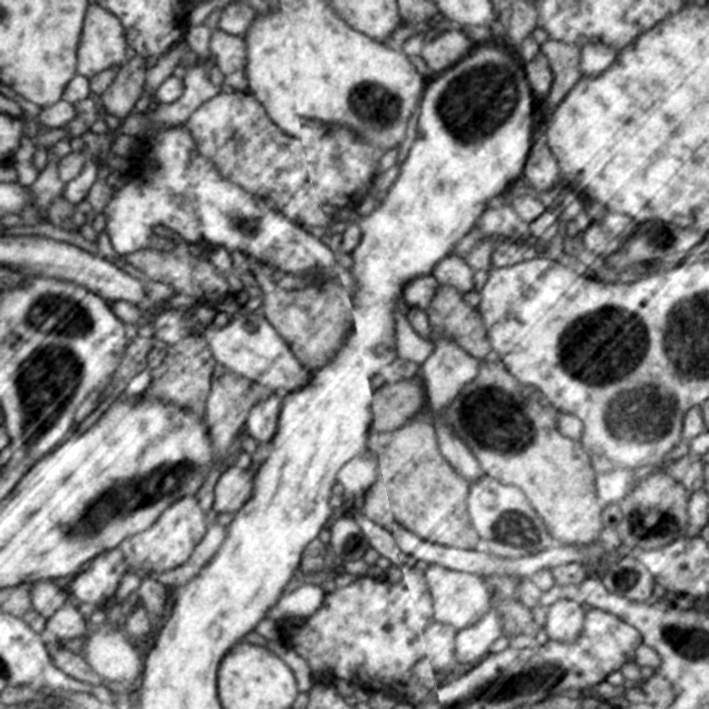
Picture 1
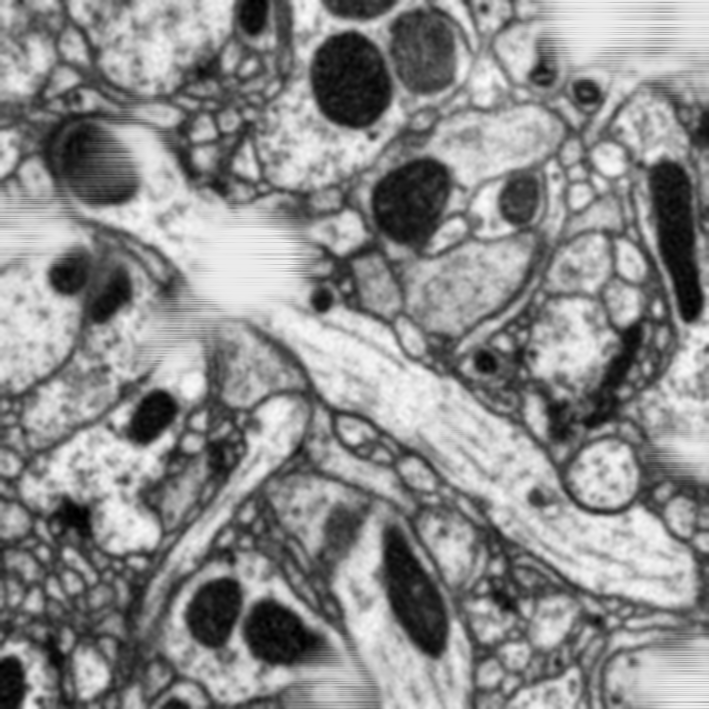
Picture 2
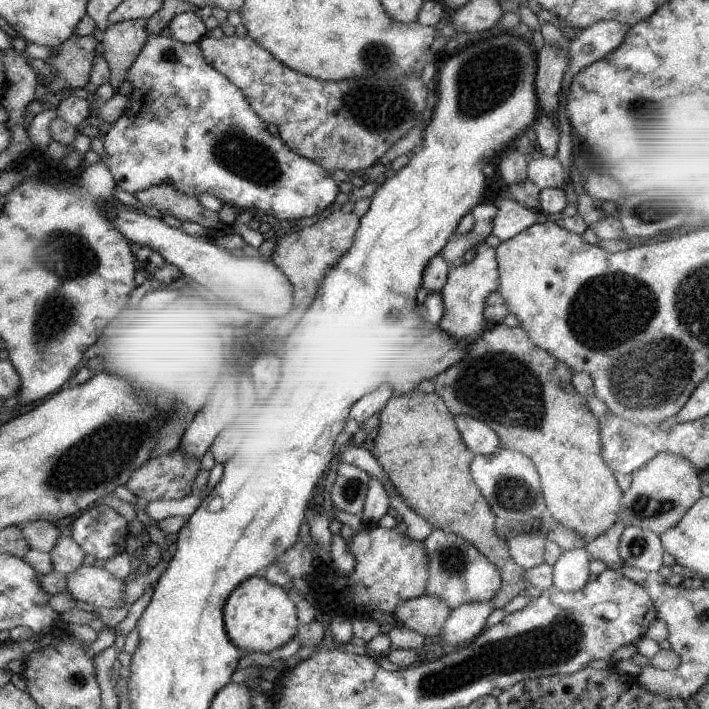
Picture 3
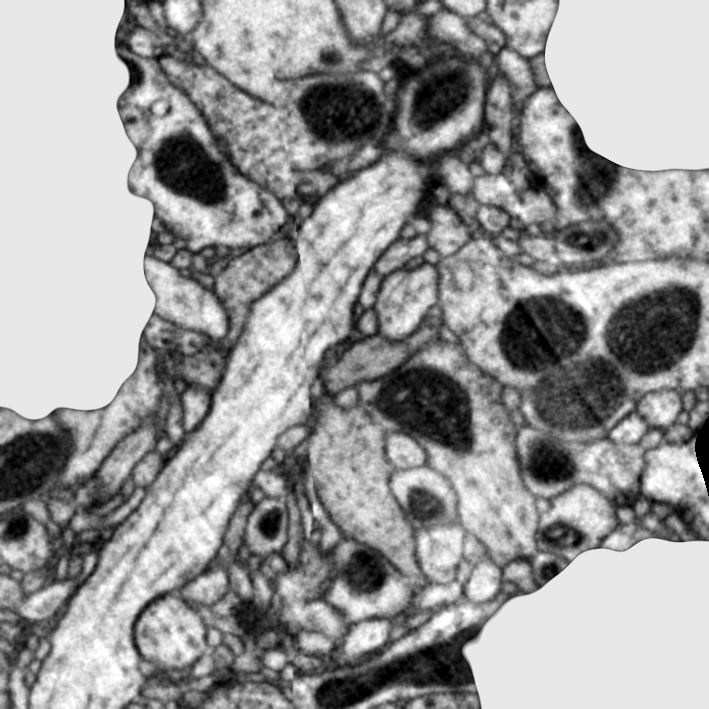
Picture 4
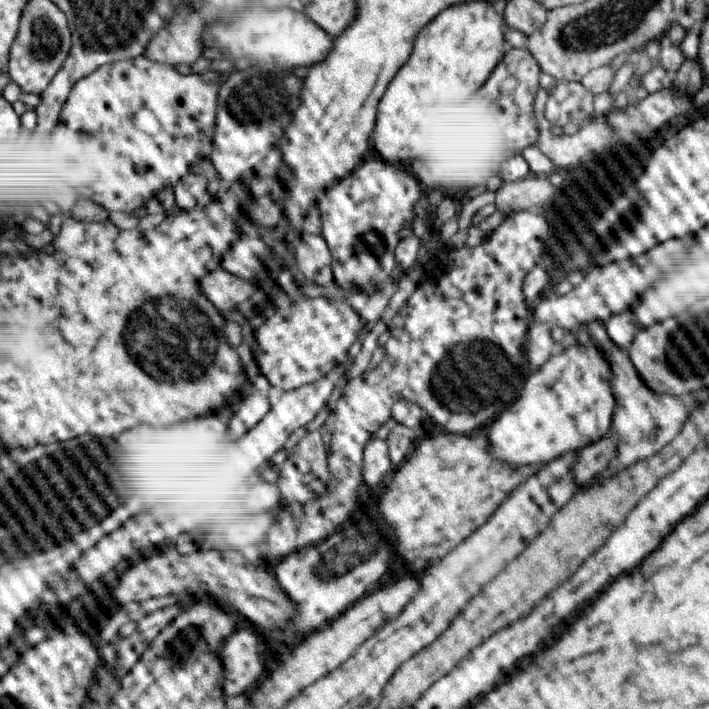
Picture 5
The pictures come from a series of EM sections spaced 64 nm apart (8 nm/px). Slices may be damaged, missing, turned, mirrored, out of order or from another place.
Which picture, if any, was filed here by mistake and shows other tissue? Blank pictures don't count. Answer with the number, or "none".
5

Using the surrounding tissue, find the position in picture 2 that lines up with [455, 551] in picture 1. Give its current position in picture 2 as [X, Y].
[532, 255]

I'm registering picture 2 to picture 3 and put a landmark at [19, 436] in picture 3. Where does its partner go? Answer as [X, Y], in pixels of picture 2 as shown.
[387, 687]

